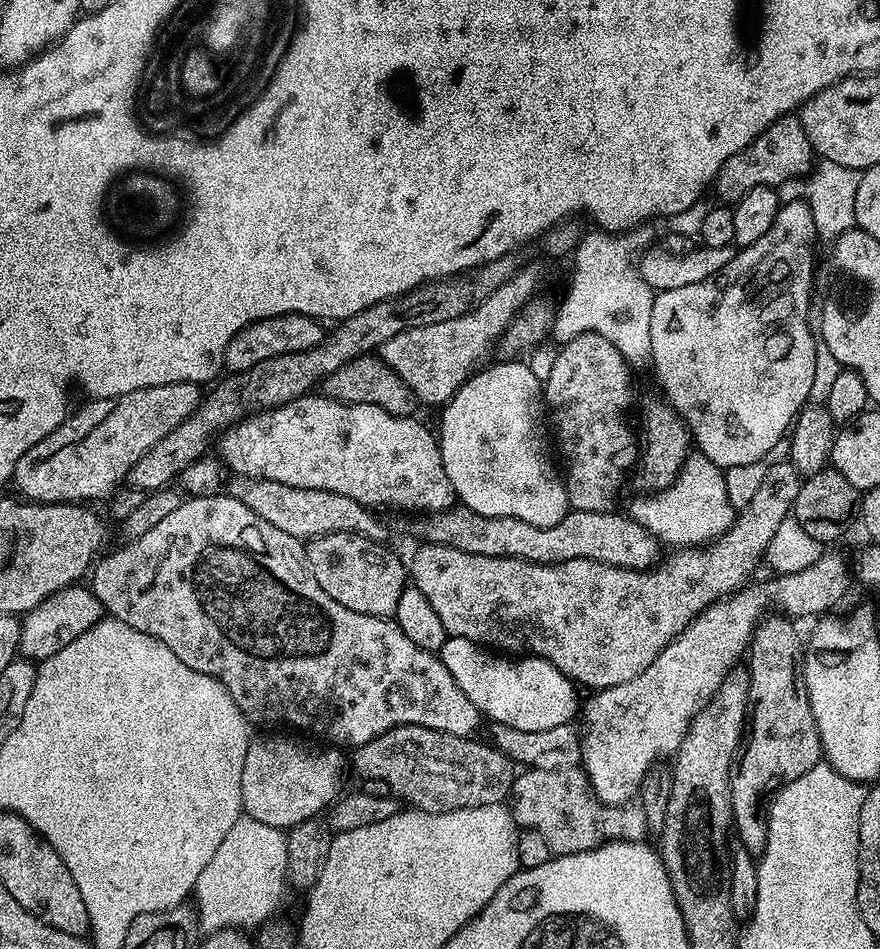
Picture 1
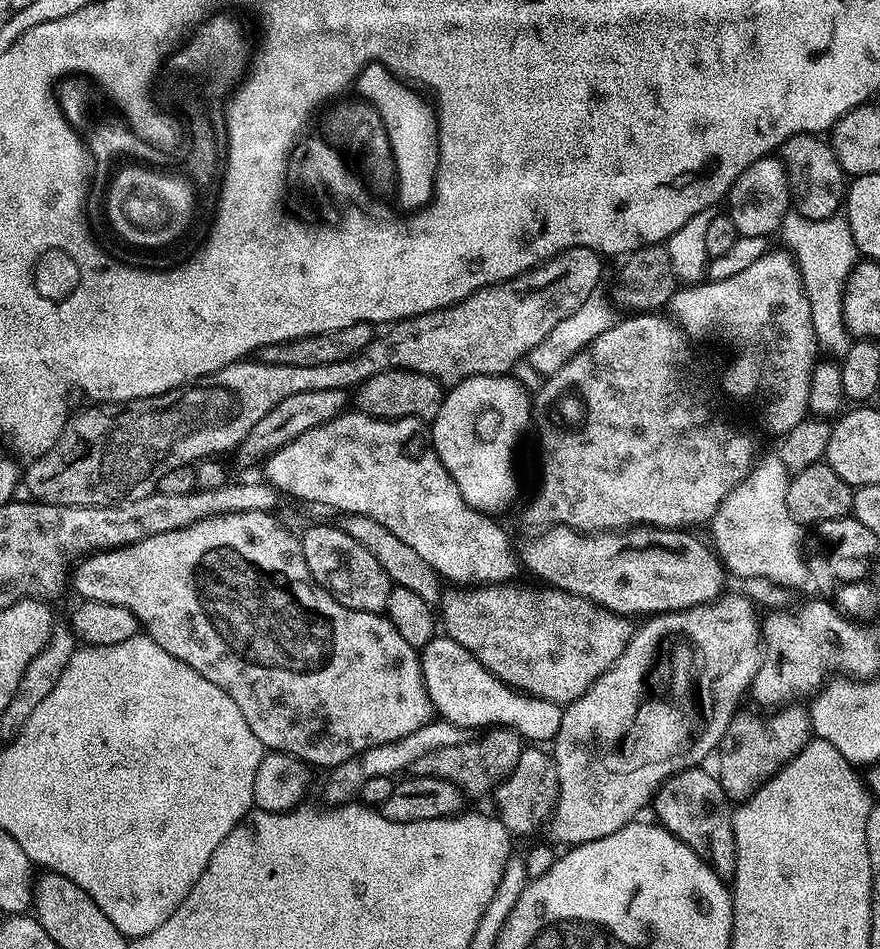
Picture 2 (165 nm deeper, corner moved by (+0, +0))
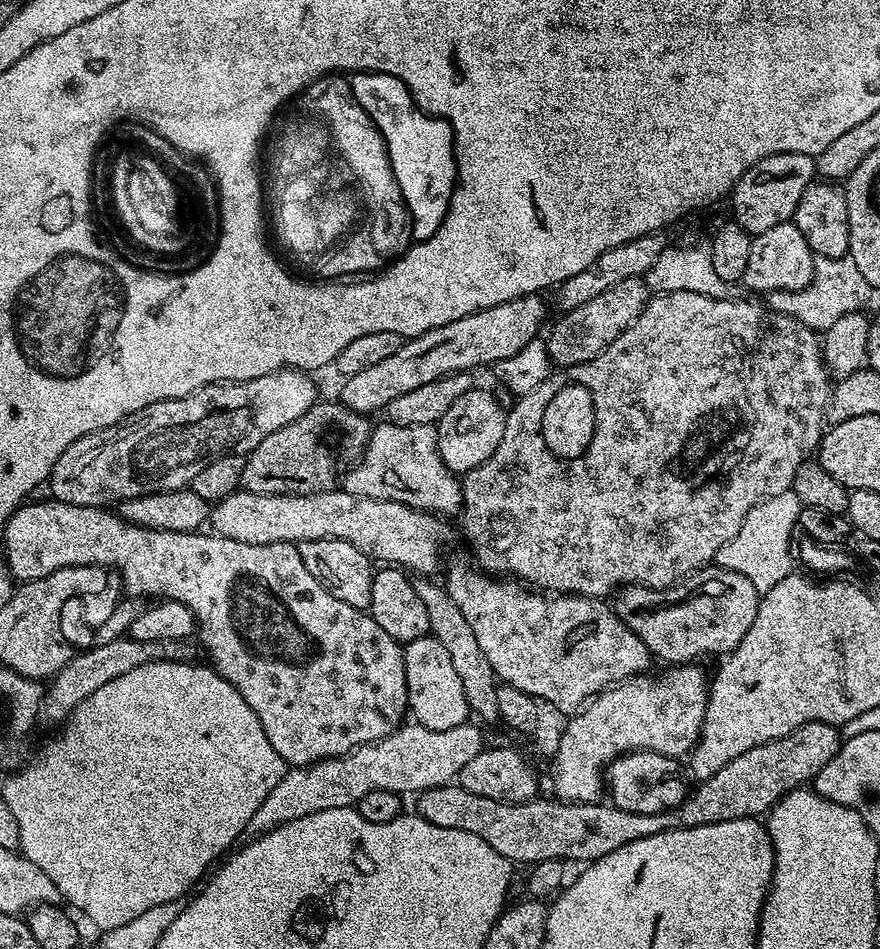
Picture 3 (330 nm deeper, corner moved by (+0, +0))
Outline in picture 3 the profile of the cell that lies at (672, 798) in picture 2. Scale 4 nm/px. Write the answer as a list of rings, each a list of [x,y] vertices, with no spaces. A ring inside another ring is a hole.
[[[628,752],[612,761],[606,769],[606,792],[611,803],[622,810],[630,810],[634,814],[658,814],[678,806],[689,795],[690,784],[684,781],[684,772],[680,769],[679,759],[663,756],[657,752]]]

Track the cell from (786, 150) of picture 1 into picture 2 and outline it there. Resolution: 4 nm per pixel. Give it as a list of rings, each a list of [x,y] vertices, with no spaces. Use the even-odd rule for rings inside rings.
[[[811,132],[791,136],[780,145],[778,156],[784,161],[790,204],[797,214],[810,220],[822,220],[841,211],[846,200],[846,173],[827,139]]]

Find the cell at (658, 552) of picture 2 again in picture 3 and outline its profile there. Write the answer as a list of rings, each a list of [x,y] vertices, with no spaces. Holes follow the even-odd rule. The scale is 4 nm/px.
[[[705,566],[693,572],[690,580],[663,590],[624,586],[614,600],[618,619],[642,638],[655,659],[657,656],[665,660],[663,663],[668,666],[696,662],[701,659],[699,656],[723,657],[732,653],[746,638],[746,630],[754,626],[758,614],[762,593],[750,578],[742,578],[734,570]]]

